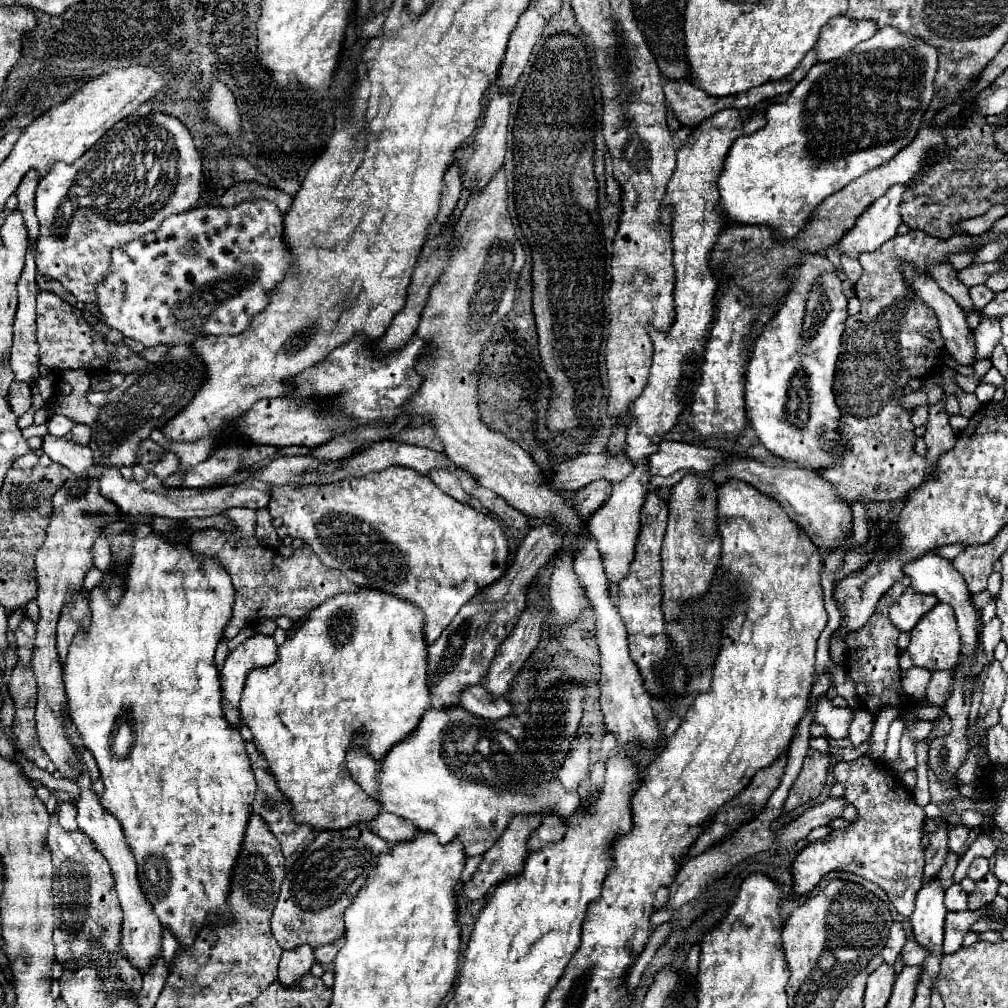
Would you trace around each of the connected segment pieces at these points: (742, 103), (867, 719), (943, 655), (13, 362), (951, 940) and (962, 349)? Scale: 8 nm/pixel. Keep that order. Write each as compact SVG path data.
M810 50L808 56L798 64L798 68L796 68L790 76L786 76L784 80L764 84L764 86L760 86L760 88L754 88L754 90L750 90L750 92L746 92L746 94L738 94L738 96L712 98L712 96L708 96L706 92L690 86L690 84L684 82L684 80L670 80L670 78L664 78L664 94L666 94L668 104L670 104L672 110L674 110L676 118L678 118L682 124L694 124L694 126L698 126L700 122L712 118L712 114L716 114L716 112L720 112L720 110L728 110L728 108L754 108L754 104L762 102L764 98L776 98L776 96L782 96L782 94L792 92L794 86L808 74L808 70L810 70L814 64L816 64L816 62L814 62L814 50Z
M858 708L852 712L850 726L848 726L848 738L852 740L854 746L858 746L870 738L872 728L874 728L874 718L866 710Z
M938 602L930 612L926 612L918 620L918 624L914 626L914 630L910 634L912 634L912 640L906 650L910 652L916 666L922 666L928 670L952 670L956 666L958 652L960 652L960 640L958 640L956 616L954 616L954 610L950 608L950 604Z
M26 260L24 272L18 280L18 312L14 320L14 344L10 352L10 368L14 372L16 382L24 382L34 386L40 378L38 370L38 346L36 346L36 266L34 260Z
M992 902L978 908L978 910L962 910L962 912L948 912L944 924L944 952L956 952L962 946L964 934L972 928L972 924L980 918L988 918L994 914Z
M904 266L904 276L906 276L906 282L914 288L914 292L936 312L938 316L938 324L940 324L940 332L944 336L944 346L948 350L948 354L962 366L972 366L974 364L974 354L976 354L976 340L974 340L974 334L972 330L968 328L966 324L966 314L962 312L962 308L954 302L952 296L948 296L936 282L934 278L930 276L922 276L920 272L916 272L914 268L910 266Z

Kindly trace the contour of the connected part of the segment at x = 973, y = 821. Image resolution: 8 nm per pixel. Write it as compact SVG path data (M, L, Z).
M966 810L966 812L962 812L962 824L966 828L982 826L982 812L978 812L978 810Z

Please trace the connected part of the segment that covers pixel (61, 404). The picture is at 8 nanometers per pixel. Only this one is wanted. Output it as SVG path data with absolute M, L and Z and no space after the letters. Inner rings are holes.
M174 346L160 362L148 364L148 368L142 372L128 374L118 388L108 392L108 398L102 406L92 406L84 398L82 372L62 372L60 380L64 384L70 380L72 392L56 400L54 412L92 428L90 450L94 452L94 460L102 464L114 464L116 468L122 464L134 466L140 440L148 438L152 428L162 428L172 416L176 416L176 412L186 406L186 402L192 400L198 384L202 382L202 362L190 352L188 346Z

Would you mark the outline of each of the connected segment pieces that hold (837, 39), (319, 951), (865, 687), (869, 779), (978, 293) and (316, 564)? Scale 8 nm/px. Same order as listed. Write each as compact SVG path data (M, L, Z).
M836 16L832 18L820 32L820 38L814 46L816 50L816 62L828 62L828 60L836 60L842 58L844 54L848 54L858 42L864 42L866 38L874 36L878 28L874 28L874 24L870 22L858 22L858 20L850 20L846 16Z
M330 944L330 946L322 946L322 948L316 948L314 950L314 956L316 956L316 962L320 964L330 964L338 954L338 944Z
M904 576L900 582L896 582L880 600L876 606L876 612L872 614L872 618L860 628L856 630L852 636L858 642L858 648L854 652L850 652L850 656L846 658L846 668L850 670L850 676L854 680L857 695L863 706L872 714L878 716L882 710L888 708L896 708L896 710L908 709L910 698L902 692L902 670L898 666L898 634L900 630L894 628L888 620L888 608L898 600L898 596L910 586L910 578Z
M862 756L850 764L836 762L834 780L844 786L844 798L856 806L858 818L850 820L844 830L832 830L826 838L806 846L792 864L794 896L808 894L824 874L832 870L848 870L886 890L890 902L902 916L914 912L916 892L924 880L924 848L922 822L924 810L914 802L912 792L884 766L884 762Z
M972 286L970 288L970 298L974 302L974 308L982 310L994 298L994 292L990 292L990 288L986 288L986 286Z
M230 508L226 516L234 522L238 530L236 534L206 528L206 530L194 532L190 540L194 554L218 556L222 566L232 576L232 584L236 588L236 608L230 624L224 630L224 638L234 638L244 624L260 620L264 616L268 618L288 616L290 620L296 622L304 618L312 608L322 604L326 598L338 592L350 592L358 588L356 584L348 582L340 570L328 568L326 564L322 564L308 544L296 548L290 558L274 556L270 550L264 550L258 544L256 536L248 534L248 532L254 532L254 528L248 528L248 526L256 526L256 510Z

